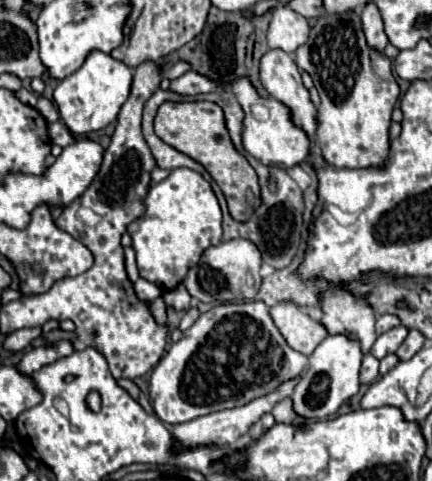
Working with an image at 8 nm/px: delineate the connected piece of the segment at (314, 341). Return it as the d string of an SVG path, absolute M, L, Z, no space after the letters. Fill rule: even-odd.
M293 302L273 306L271 318L283 334L283 338L287 340L287 344L305 356L309 356L317 348L317 344L329 334L325 326L301 312Z

